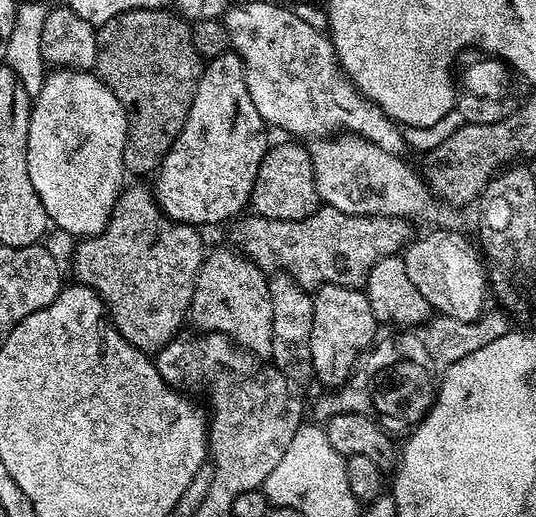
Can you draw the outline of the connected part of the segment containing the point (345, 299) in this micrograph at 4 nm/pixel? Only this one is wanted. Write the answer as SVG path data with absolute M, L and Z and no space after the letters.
M327 284L320 286L313 294L313 332L311 333L311 359L313 360L314 381L320 382L323 388L338 388L347 381L359 355L376 341L377 323L373 316L373 308L369 308L369 300L362 289L353 286Z

